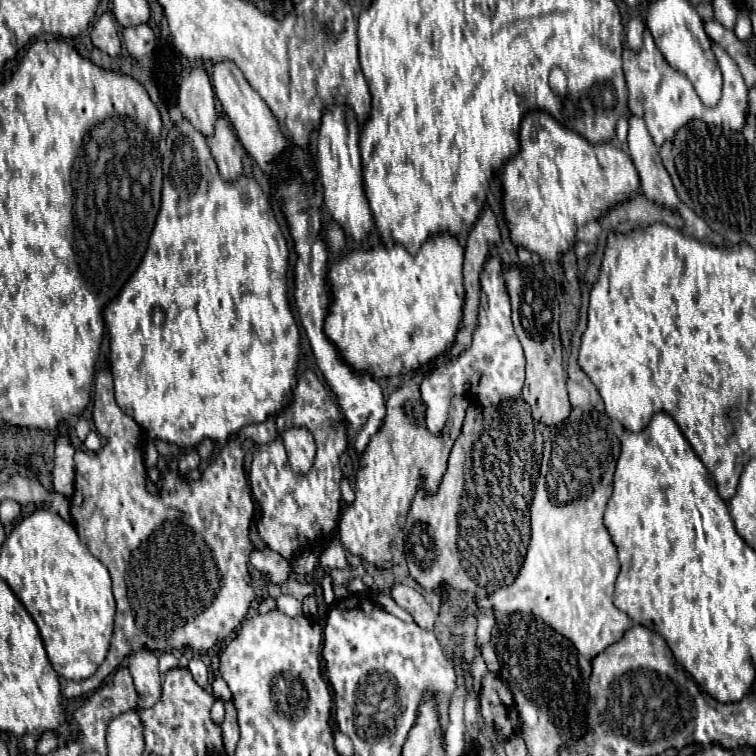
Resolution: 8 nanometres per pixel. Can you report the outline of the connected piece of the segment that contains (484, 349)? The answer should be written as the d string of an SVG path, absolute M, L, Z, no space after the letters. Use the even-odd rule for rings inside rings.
M489 258L481 272L481 304L479 322L473 330L473 342L459 358L449 358L431 368L421 382L421 398L425 402L425 424L433 436L439 436L447 422L451 398L455 394L473 396L479 406L499 406L501 402L519 400L525 382L525 356L513 332L511 302L505 288L505 268L499 258Z

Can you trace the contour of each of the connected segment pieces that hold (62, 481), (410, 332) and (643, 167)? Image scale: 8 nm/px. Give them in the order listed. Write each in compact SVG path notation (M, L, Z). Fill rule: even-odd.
M61 436L55 442L55 468L53 468L53 490L69 498L73 494L73 480L75 480L75 460L73 460L73 446L69 444L69 436Z
M449 232L431 236L415 256L411 256L401 244L347 252L341 260L331 262L329 266L333 304L325 320L327 338L341 350L343 358L355 370L371 372L375 378L409 374L433 362L453 344L463 318L463 256L463 244Z
M633 114L627 120L629 120L629 136L627 136L629 152L639 172L639 180L645 196L669 210L675 210L679 198L665 166L661 164L657 146L653 144L649 130L645 128L645 120Z

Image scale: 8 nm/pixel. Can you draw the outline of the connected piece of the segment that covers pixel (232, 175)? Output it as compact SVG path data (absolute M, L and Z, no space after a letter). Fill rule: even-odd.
M219 114L215 122L215 132L213 132L213 138L209 138L209 148L225 180L235 180L243 172L241 160L243 160L245 148L237 140L233 126L229 124L229 120L225 120L223 114Z

